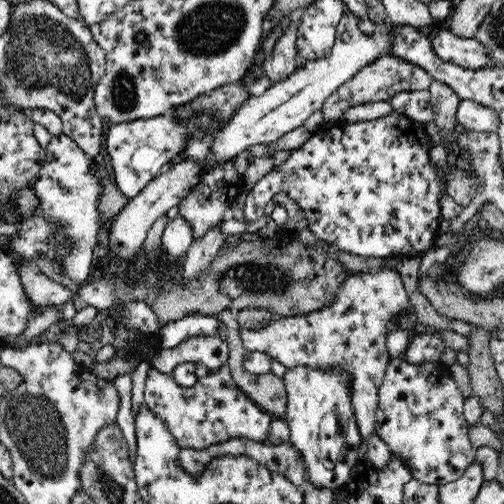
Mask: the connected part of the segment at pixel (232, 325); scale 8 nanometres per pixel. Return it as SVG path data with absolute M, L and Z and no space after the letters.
M223 308L215 317L224 322L229 330L227 338L227 365L234 382L253 402L273 417L284 418L288 397L284 381L272 372L268 374L252 374L243 365L243 341L239 335L237 313L234 309Z

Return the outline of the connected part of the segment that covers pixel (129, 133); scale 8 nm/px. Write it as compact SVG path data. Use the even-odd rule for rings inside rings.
M205 114L188 123L180 123L171 115L137 119L120 124L107 125L106 150L110 155L110 168L120 192L134 198L148 183L166 169L166 164L183 149L183 144L194 130L210 130L212 119Z

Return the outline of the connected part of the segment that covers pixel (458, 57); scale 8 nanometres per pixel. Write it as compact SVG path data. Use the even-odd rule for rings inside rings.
M444 26L436 27L430 34L430 49L443 62L462 66L464 68L496 67L486 57L484 47L480 46L472 37L460 37Z

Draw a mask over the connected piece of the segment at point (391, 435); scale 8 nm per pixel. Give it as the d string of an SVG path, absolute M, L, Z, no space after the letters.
M394 357L379 388L375 435L408 467L413 480L439 488L455 482L476 461L476 449L468 437L470 424L463 415L464 399L450 376L448 364L410 364Z

